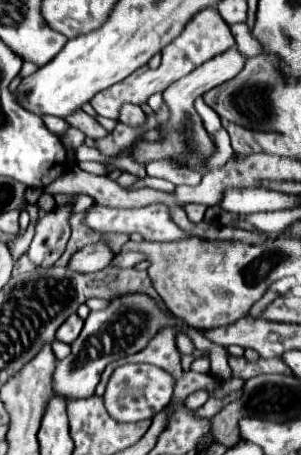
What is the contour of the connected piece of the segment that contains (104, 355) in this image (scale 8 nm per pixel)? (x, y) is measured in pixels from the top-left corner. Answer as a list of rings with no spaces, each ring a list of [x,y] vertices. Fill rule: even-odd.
[[[127,293],[127,295],[119,295],[119,297],[109,299],[105,309],[89,313],[89,317],[85,319],[81,335],[71,343],[71,355],[57,363],[57,369],[53,373],[55,391],[59,391],[61,395],[67,395],[67,399],[91,397],[97,383],[99,383],[103,369],[111,361],[117,361],[121,357],[143,351],[149,345],[149,341],[165,327],[177,327],[181,333],[191,337],[191,341],[195,343],[195,347],[199,351],[209,353],[211,375],[215,375],[215,379],[223,381],[223,379],[231,377],[231,369],[229,369],[229,361],[227,361],[227,357],[229,357],[227,349],[203,339],[203,335],[197,329],[193,329],[187,321],[175,317],[171,311],[159,307],[159,303],[153,297],[149,297],[147,293]]]

